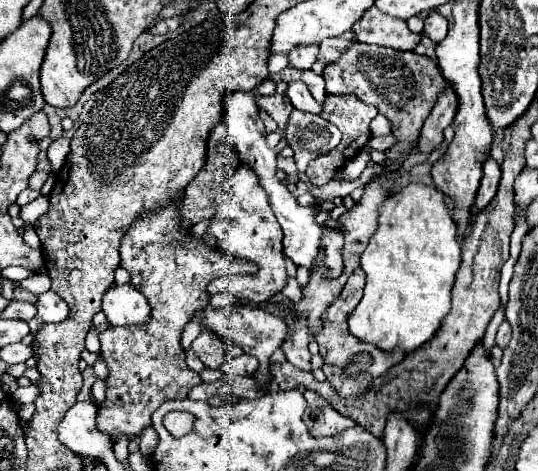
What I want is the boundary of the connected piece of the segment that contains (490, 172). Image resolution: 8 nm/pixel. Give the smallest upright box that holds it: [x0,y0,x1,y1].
[476,158,500,210]

